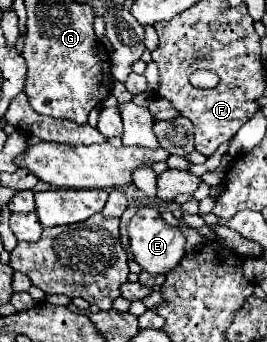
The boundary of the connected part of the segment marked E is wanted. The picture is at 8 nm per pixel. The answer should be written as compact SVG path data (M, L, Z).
M150 206L138 208L138 212L132 216L128 224L128 236L130 236L130 250L134 254L134 262L148 274L154 276L168 274L174 266L178 266L178 262L184 256L184 244L186 244L184 234L178 228L166 224L156 208Z

